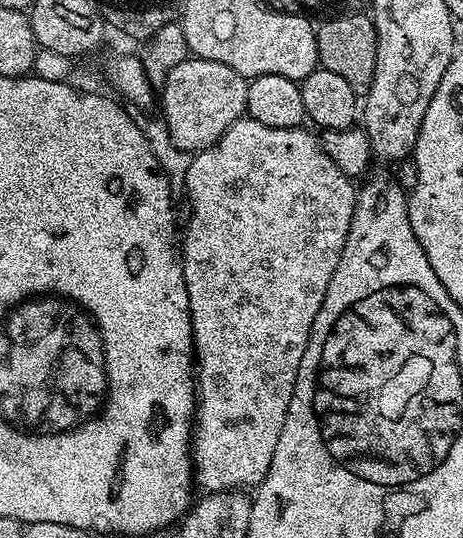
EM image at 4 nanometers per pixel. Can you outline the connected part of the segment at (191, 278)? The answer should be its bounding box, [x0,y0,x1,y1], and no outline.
[180,118,358,493]

